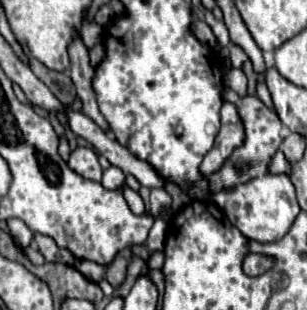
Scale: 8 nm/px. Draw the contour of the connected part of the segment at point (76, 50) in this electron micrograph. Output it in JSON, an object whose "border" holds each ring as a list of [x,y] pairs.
{"border":[[[75,38],[69,46],[69,58],[71,58],[71,70],[69,76],[77,88],[77,96],[83,100],[83,114],[87,114],[97,126],[101,126],[105,132],[109,130],[105,118],[101,116],[93,92],[93,76],[95,68],[89,64],[89,52],[81,38]]]}

